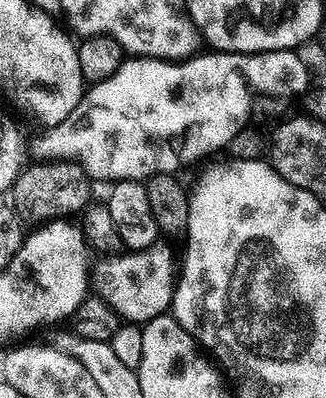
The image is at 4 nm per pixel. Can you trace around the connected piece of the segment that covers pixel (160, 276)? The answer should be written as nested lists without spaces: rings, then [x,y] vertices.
[[[159,239],[146,249],[126,251],[121,254],[106,269],[102,277],[102,290],[100,296],[118,313],[119,318],[126,323],[145,323],[163,316],[174,304],[174,287],[176,284],[176,253],[170,245],[165,245],[165,240]]]

